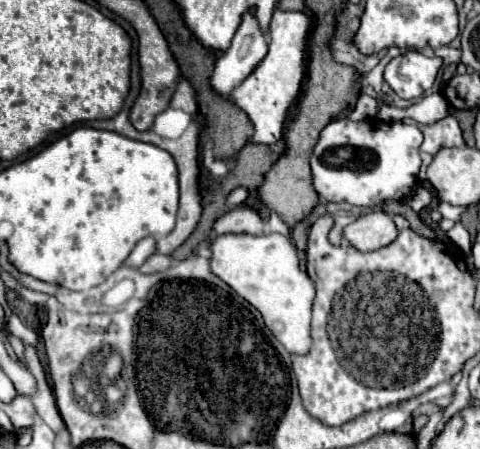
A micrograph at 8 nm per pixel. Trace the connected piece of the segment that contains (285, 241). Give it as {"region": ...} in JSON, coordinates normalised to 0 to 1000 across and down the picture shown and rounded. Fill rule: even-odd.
{"region":[[[452,523],[440,541],[440,604],[494,657],[523,675],[552,710],[556,733],[602,786],[631,791],[648,773],[648,679],[656,639],[623,595],[619,559],[602,528],[565,523]]]}

